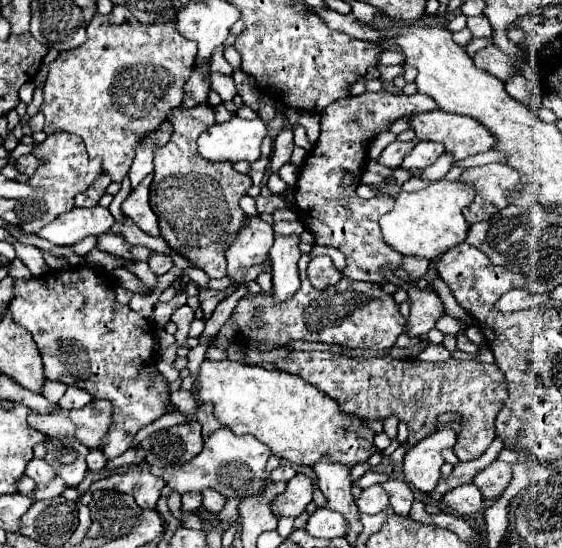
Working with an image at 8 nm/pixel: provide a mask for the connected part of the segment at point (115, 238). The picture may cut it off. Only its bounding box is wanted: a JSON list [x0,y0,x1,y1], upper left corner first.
[97,233,131,259]

